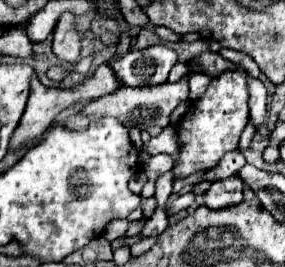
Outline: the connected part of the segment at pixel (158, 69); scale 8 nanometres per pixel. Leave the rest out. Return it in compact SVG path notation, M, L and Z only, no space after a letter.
M156 44L144 50L130 50L120 58L110 58L108 66L126 86L156 86L168 80L178 56L172 48Z

